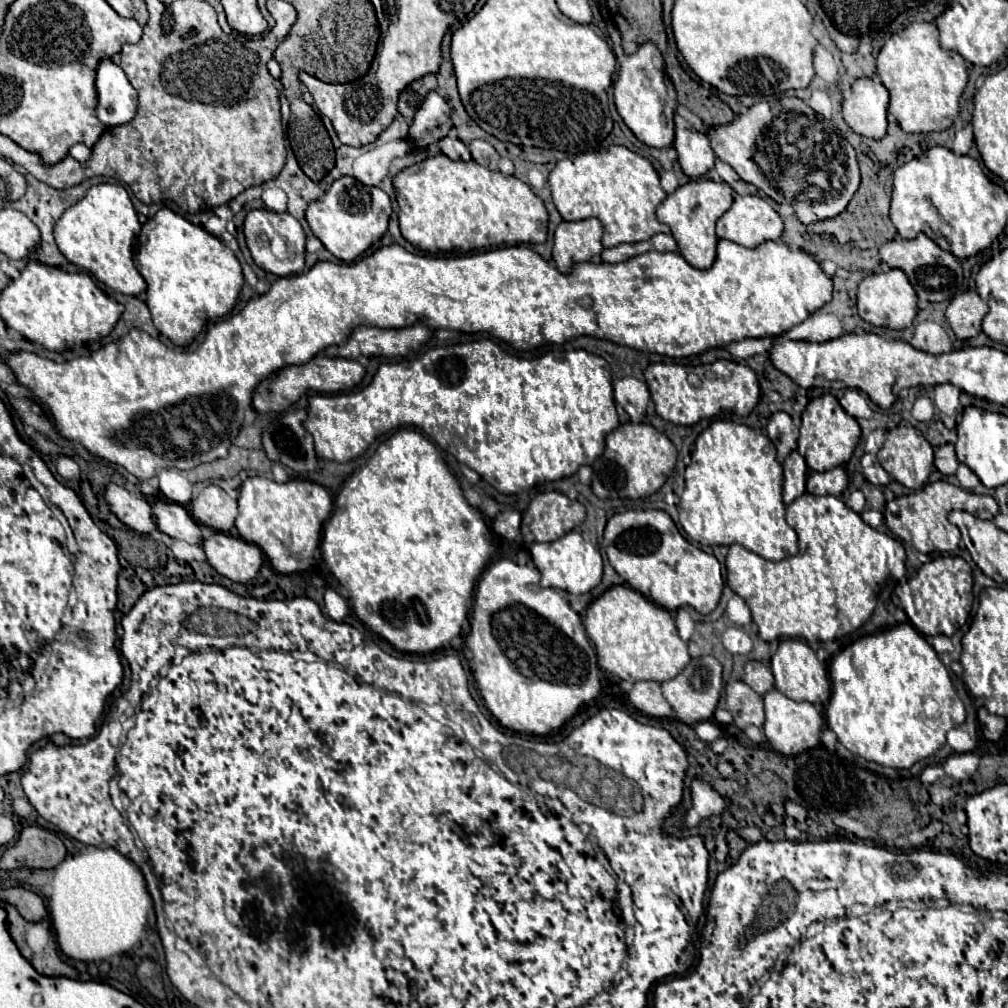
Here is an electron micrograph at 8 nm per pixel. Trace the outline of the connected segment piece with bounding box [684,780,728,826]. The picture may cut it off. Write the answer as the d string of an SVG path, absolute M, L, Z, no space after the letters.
M702 780L692 782L692 808L686 814L686 826L698 826L700 820L722 814L728 808L728 802L718 796L718 792Z

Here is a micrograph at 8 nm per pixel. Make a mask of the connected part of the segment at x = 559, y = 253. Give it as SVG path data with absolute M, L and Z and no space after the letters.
M598 218L560 222L554 232L554 264L562 274L572 272L578 262L598 262L604 250L604 228Z

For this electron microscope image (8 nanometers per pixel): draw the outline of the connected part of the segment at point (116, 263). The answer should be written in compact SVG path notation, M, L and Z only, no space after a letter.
M96 184L86 196L68 208L54 226L54 238L60 252L76 266L92 272L100 282L120 294L138 296L146 290L144 278L134 266L134 240L140 232L138 214L124 186L120 184Z

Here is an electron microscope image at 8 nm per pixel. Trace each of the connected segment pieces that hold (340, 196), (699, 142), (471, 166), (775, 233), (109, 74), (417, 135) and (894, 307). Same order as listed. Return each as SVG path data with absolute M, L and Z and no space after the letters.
M342 176L330 186L324 200L316 200L308 206L306 220L314 236L326 246L328 252L332 252L338 260L354 262L386 234L390 214L392 214L392 200L384 190L364 186L350 176Z
M676 114L676 140L674 148L678 152L678 162L690 178L704 176L714 168L716 156L710 148L710 140L706 134L690 130L688 122Z
M444 154L430 156L394 176L394 190L400 206L398 220L402 236L424 252L472 252L482 248L496 248L502 244L542 244L548 238L548 212L544 208L544 202L530 190L530 186L516 176L492 172L476 164L474 160L454 162Z
M734 196L730 210L718 220L718 238L732 240L744 248L756 248L766 240L778 242L784 232L780 214L760 196Z
M102 58L96 68L96 116L104 126L120 126L134 118L136 114L136 88L132 88L126 72L114 64L110 58Z
M432 90L410 126L410 140L416 148L426 148L428 144L444 138L452 128L452 114L454 110L450 100L440 96L438 90Z
M902 270L870 274L858 286L858 314L862 320L866 320L872 326L884 326L894 330L908 328L916 318L916 310L918 310L916 302L918 302L916 292Z

